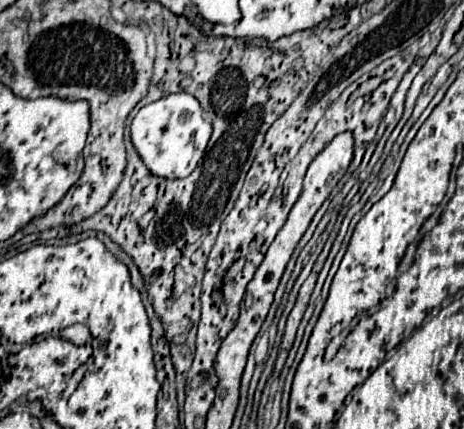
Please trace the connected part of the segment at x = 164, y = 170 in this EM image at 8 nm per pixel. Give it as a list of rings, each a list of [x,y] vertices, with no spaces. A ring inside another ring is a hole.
[[[175,93],[139,109],[131,123],[131,141],[153,175],[177,179],[187,177],[201,161],[207,141],[211,137],[211,123],[203,119],[199,101],[189,93]]]

